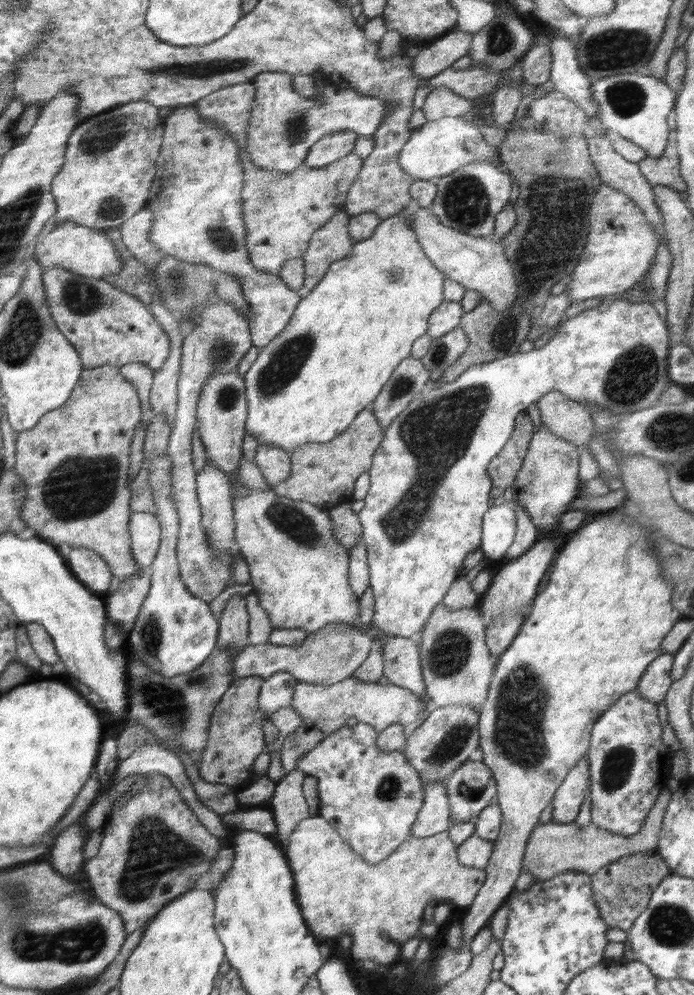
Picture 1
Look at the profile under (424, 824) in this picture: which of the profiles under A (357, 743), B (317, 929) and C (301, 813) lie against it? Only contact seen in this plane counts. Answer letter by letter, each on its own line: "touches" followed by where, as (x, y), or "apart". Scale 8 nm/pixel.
A: touches (419, 811)
B: touches (429, 835)
C: apart

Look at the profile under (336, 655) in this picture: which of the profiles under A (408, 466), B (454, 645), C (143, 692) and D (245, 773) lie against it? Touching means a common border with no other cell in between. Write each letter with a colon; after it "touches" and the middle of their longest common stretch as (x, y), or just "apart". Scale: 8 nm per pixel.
A: touches (374, 602)
B: apart
C: touches (232, 664)
D: touches (247, 676)

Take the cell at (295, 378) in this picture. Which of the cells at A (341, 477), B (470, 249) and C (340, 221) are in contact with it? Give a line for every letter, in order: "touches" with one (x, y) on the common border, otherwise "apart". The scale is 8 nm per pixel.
A: touches (312, 442)
B: touches (420, 242)
C: touches (348, 253)

